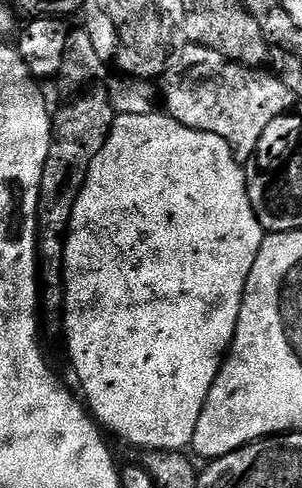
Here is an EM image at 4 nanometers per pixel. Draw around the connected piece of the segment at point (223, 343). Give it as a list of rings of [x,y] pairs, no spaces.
[[[161,111],[147,115],[120,115],[113,122],[113,130],[103,151],[95,155],[75,203],[63,262],[63,306],[69,357],[81,380],[80,392],[87,398],[94,418],[106,430],[114,429],[127,444],[138,445],[141,451],[185,451],[192,446],[203,403],[207,403],[207,395],[233,343],[247,279],[251,275],[251,267],[255,267],[259,247],[267,236],[249,198],[247,173],[241,169],[244,168],[237,160],[237,154],[223,139],[219,139],[219,135],[195,131]]]

